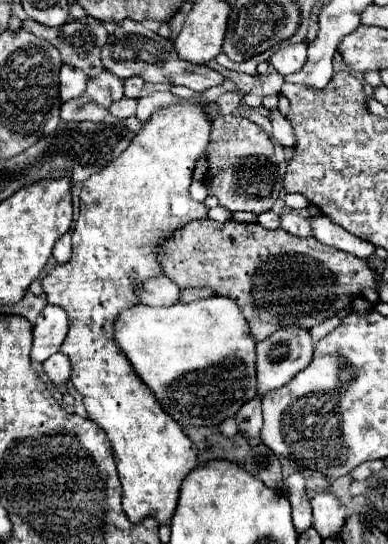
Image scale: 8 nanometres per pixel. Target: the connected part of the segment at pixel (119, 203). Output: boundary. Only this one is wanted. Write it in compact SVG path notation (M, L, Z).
M198 101L156 109L134 135L130 147L126 147L126 151L102 171L86 179L80 193L80 217L72 231L72 257L68 263L56 265L42 279L48 303L60 305L68 313L70 329L60 351L68 355L72 363L70 381L84 397L88 419L94 419L112 445L112 455L116 459L118 477L124 489L122 509L134 525L142 523L146 517L152 517L158 525L170 525L178 507L180 485L184 477L198 467L198 449L182 431L182 427L178 427L178 423L174 423L174 419L170 419L162 407L158 407L154 395L150 395L148 387L136 377L128 359L112 339L112 325L122 309L136 305L134 287L148 277L160 275L160 267L154 257L154 245L178 227L206 217L208 209L202 203L190 199L188 187L192 183L192 169L196 161L210 145L210 131L212 117L208 107Z

